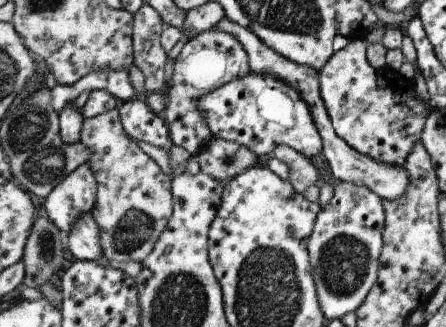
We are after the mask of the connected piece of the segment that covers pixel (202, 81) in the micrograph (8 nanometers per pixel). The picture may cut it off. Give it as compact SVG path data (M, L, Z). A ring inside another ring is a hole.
M208 30L196 37L189 38L174 59L171 85L165 87L163 96L165 108L160 113L168 130L172 146L185 149L190 156L197 156L203 147L203 139L211 139L202 116L197 112L196 99L209 91L218 89L233 78L249 72L248 58L239 41L228 32Z

